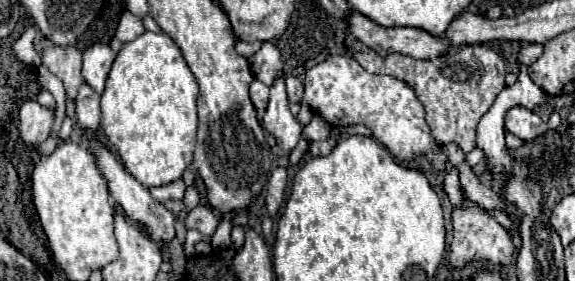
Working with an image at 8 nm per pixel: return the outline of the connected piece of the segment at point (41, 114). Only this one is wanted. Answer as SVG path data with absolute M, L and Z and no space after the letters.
M27 101L19 111L19 135L27 145L39 145L51 133L55 109L43 107L37 101Z

